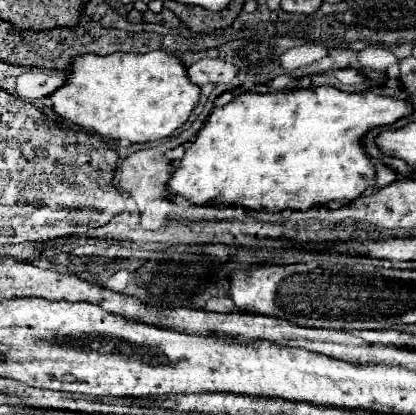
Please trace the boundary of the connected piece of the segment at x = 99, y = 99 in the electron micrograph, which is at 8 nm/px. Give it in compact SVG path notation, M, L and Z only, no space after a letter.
M162 50L148 54L124 54L124 52L114 52L108 56L84 54L76 56L76 60L72 60L70 66L72 68L66 76L66 82L56 92L52 92L50 98L52 110L66 122L72 122L80 128L86 128L106 138L128 140L130 144L144 144L168 138L188 120L200 96L200 88L192 84L186 76L186 66L176 56L166 54Z

